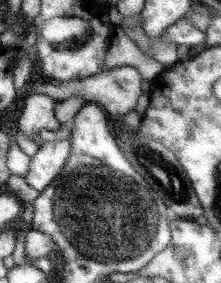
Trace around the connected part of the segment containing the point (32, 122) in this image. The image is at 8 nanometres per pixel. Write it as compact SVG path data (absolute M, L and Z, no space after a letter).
M34 93L24 99L22 112L19 115L17 131L33 139L40 129L56 131L59 128L58 121L54 118L55 101L42 95Z

